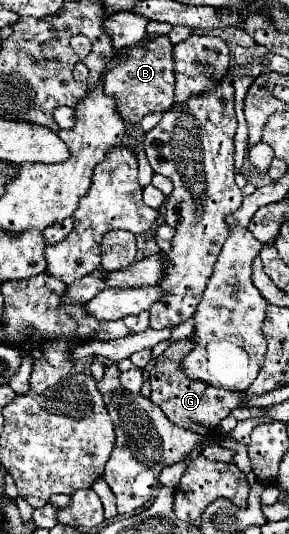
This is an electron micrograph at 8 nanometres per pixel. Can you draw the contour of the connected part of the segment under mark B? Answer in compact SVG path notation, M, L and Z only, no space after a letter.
M160 35L148 41L144 47L124 47L116 53L118 63L112 71L104 75L104 91L114 95L118 101L118 111L126 123L138 123L146 113L168 111L174 97L174 65L172 65L172 43L168 37Z

